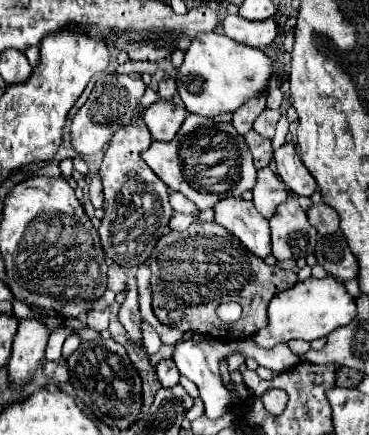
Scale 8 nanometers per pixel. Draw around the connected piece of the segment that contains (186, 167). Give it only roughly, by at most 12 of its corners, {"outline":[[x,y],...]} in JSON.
{"outline":[[185,118],[171,142],[143,160],[199,210],[223,194],[195,186],[199,172],[237,160],[245,190],[257,170],[245,140],[227,122]]}

